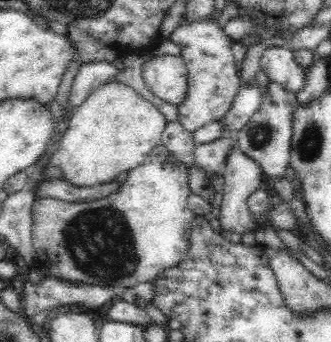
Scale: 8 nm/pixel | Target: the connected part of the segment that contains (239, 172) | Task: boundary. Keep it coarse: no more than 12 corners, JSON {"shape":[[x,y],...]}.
{"shape":[[236,147],[226,155],[223,231],[257,229],[246,202],[261,187],[258,163]]}

